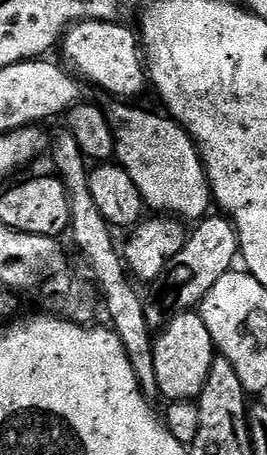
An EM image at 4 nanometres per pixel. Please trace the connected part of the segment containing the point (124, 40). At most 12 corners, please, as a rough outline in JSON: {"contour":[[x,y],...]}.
{"contour":[[83,20],[62,49],[85,81],[112,98],[146,88],[137,33]]}

